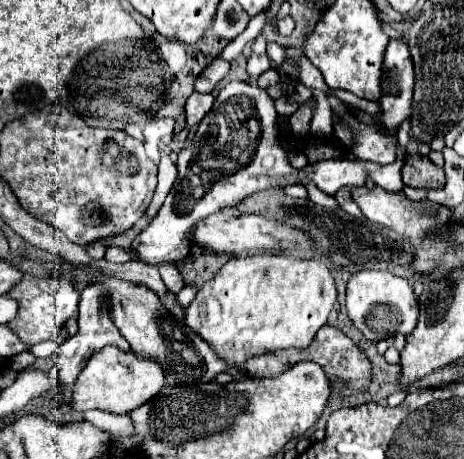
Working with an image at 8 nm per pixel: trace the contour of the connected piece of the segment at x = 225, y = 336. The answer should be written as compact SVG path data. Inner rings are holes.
M253 255L231 259L227 265L215 275L215 279L207 281L199 291L193 303L185 313L185 325L193 329L209 347L217 353L219 359L229 361L233 365L243 365L245 361L265 355L269 351L297 347L305 349L315 333L327 325L327 317L337 301L337 289L333 283L333 275L321 261L303 261L291 263L287 255Z

